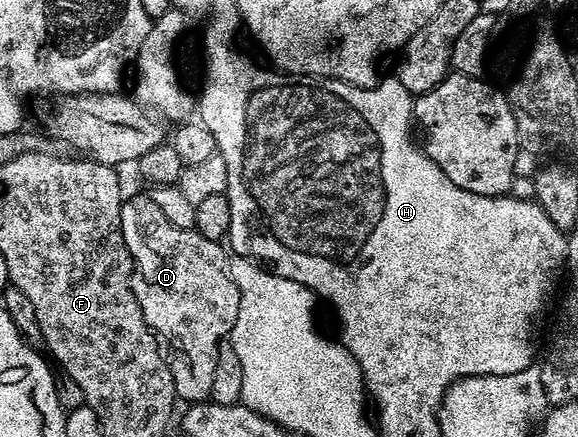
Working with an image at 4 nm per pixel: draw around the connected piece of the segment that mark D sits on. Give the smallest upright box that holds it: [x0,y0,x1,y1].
[120,193,242,404]

